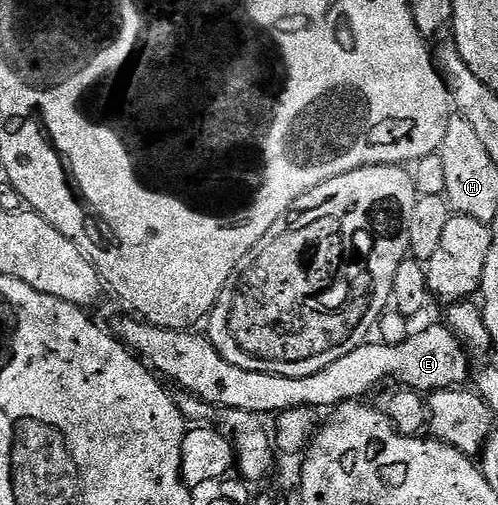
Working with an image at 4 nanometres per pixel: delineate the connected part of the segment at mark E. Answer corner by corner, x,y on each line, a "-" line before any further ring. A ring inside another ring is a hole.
134,316
127,317
115,324
115,335
159,375
170,378
178,384
176,386
179,389
200,397
205,404
211,404
215,409
250,411
261,418
267,415
266,412
281,414
293,408
333,410
344,404
361,401
369,394
370,388
385,380
395,380
402,388
413,388
415,392
429,394
463,387
472,376
472,367
466,361
467,349
441,323
422,328
415,336
399,344
361,344
356,350
344,354
344,358
336,358
332,366
316,370
316,374
288,378
232,366
232,362
221,356
205,335
198,336
196,332
188,330
172,331

